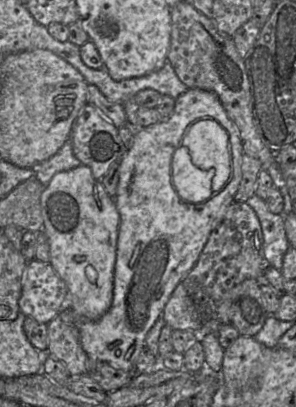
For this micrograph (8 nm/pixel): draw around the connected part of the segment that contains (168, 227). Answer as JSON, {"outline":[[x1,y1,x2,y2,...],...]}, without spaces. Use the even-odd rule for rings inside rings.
{"outline":[[188,88,188,90,175,99,175,107,172,115,167,120,160,120,154,125,146,128,135,129,132,136,132,146,120,158,120,175,117,185,117,192,114,197,116,207,120,215,119,232,117,239,116,262,114,267,114,289,113,300,110,309,98,320,80,319,78,322,80,343,89,359,100,360,108,363,114,369,120,369,128,372,136,372,135,363,145,347,145,340,148,332,155,322,162,316,164,307,170,298,176,286,182,282,187,274,196,265,204,246,206,245,211,232,217,227,223,218,228,206,235,200,236,192,241,180,241,165,243,158,243,145,237,127,229,118,218,96,211,92,197,88],[179,147,186,147,191,156,192,163,201,170,214,169,215,174,212,179,212,197,203,203,188,203,183,201,177,194,171,175,171,162,174,152]]}

